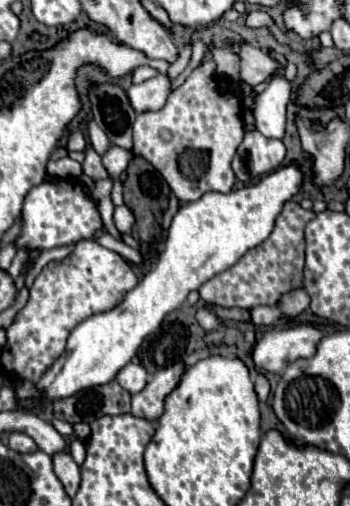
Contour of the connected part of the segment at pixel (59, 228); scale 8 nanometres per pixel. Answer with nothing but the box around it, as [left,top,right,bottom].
[16,179,102,249]

